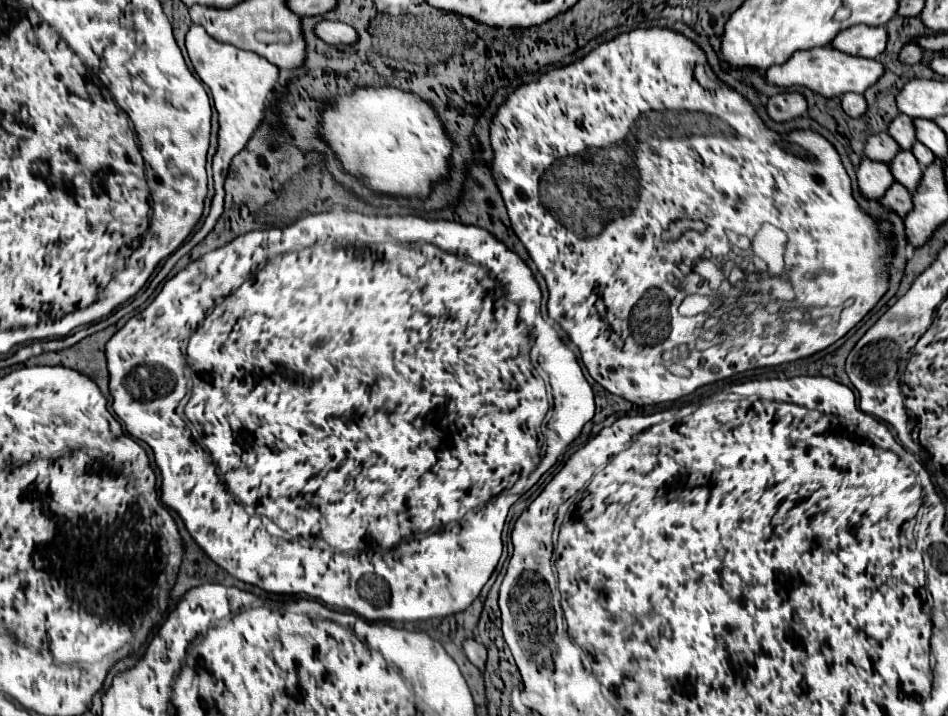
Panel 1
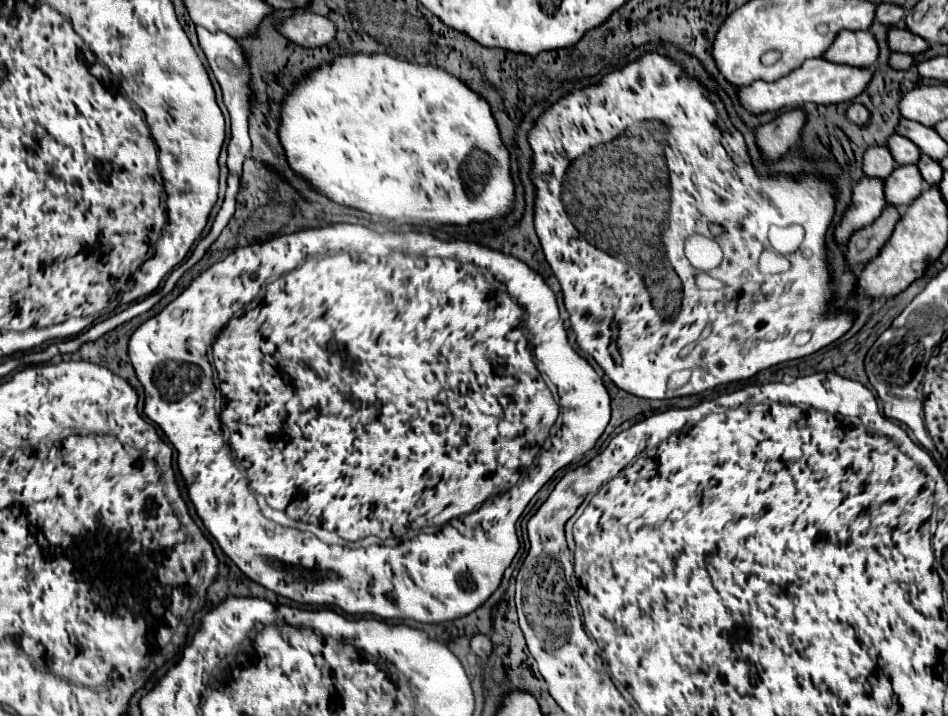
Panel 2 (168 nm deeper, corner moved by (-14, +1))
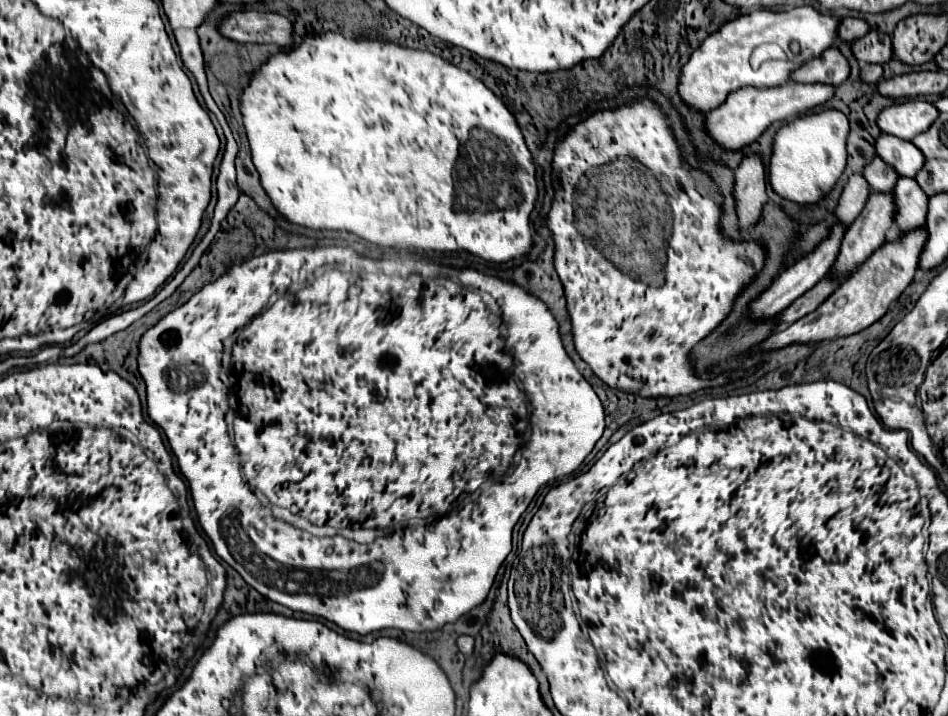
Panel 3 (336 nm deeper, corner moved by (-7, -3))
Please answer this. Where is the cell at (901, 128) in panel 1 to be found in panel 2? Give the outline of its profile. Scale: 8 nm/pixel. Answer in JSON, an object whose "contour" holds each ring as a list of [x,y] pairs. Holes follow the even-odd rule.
{"contour":[[[896,133],[888,139],[888,149],[892,151],[898,165],[918,163],[918,159],[920,159],[920,151],[918,151],[916,143],[912,143],[912,141],[904,139],[902,135],[896,135]]]}

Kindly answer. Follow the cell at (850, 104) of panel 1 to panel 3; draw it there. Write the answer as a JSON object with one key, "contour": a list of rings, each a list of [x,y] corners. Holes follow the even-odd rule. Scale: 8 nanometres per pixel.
{"contour":[[[825,109],[821,113],[799,115],[783,125],[773,137],[773,151],[769,159],[769,185],[771,189],[793,203],[815,205],[819,203],[843,175],[847,165],[847,133],[849,121],[841,111]]]}

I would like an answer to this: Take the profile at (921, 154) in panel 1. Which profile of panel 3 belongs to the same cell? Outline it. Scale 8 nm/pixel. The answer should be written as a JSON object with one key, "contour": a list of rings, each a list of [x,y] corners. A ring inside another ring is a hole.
{"contour":[[[901,177],[893,187],[893,203],[895,215],[893,223],[897,227],[897,235],[905,235],[907,231],[921,229],[925,225],[927,215],[927,195],[917,187],[915,179]]]}

